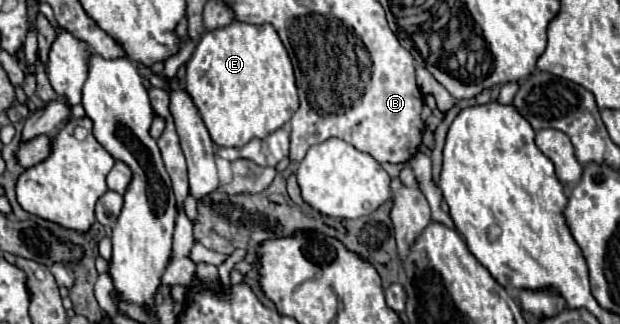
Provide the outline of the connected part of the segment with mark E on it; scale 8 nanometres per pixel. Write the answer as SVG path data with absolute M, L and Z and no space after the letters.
M235 21L227 27L207 31L197 43L193 57L187 63L185 89L193 97L201 117L205 117L205 125L215 145L219 147L243 147L251 139L263 139L269 133L281 129L293 113L299 109L297 85L293 75L293 65L283 47L273 25L249 25Z

